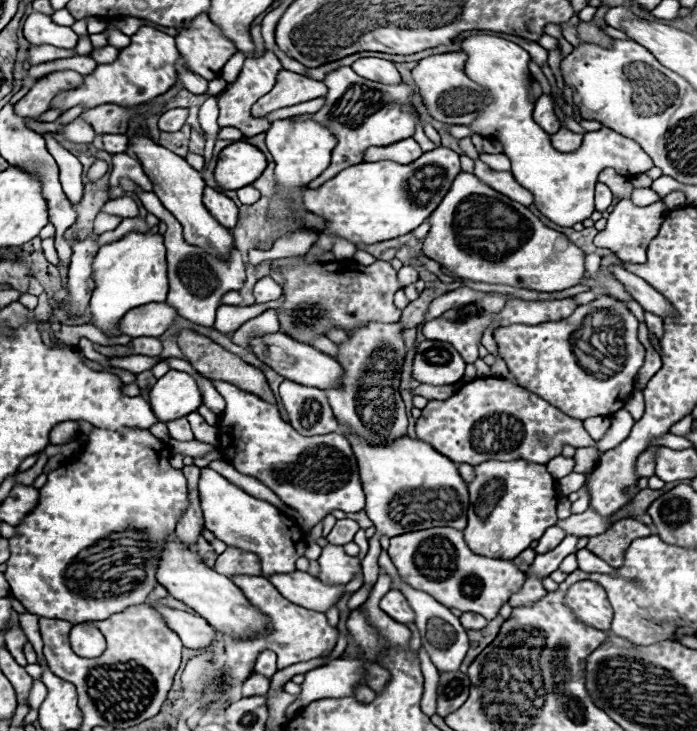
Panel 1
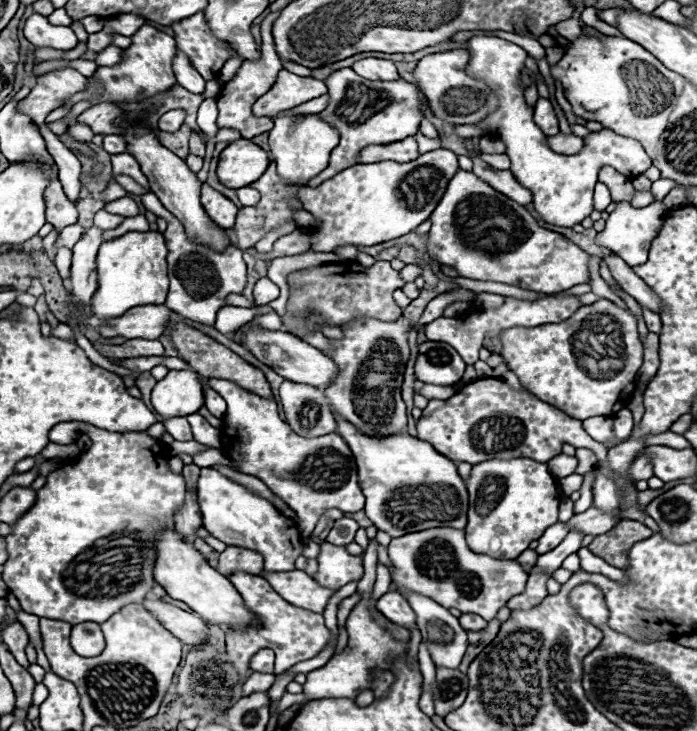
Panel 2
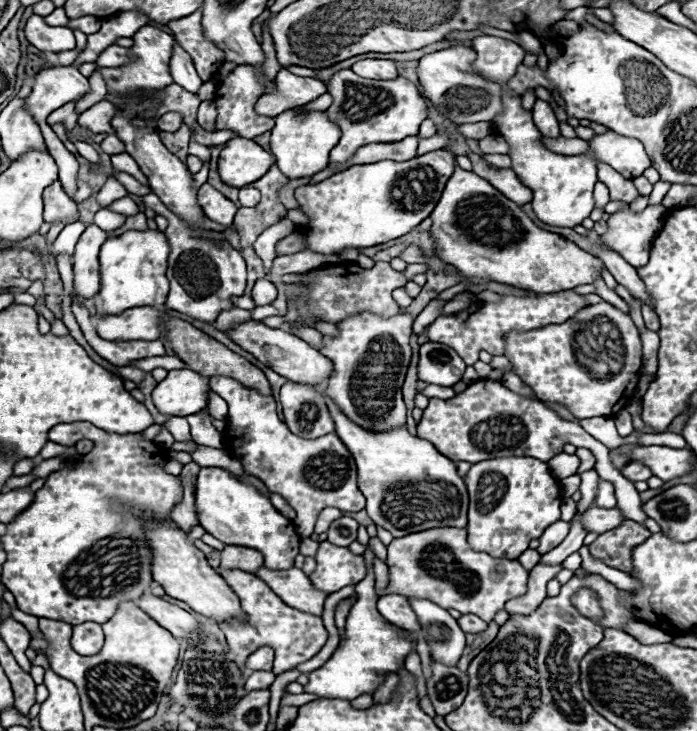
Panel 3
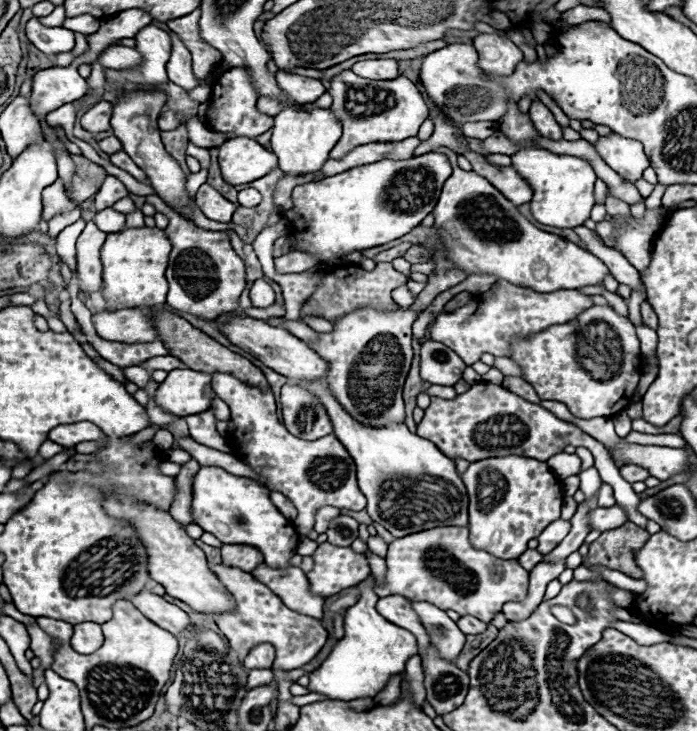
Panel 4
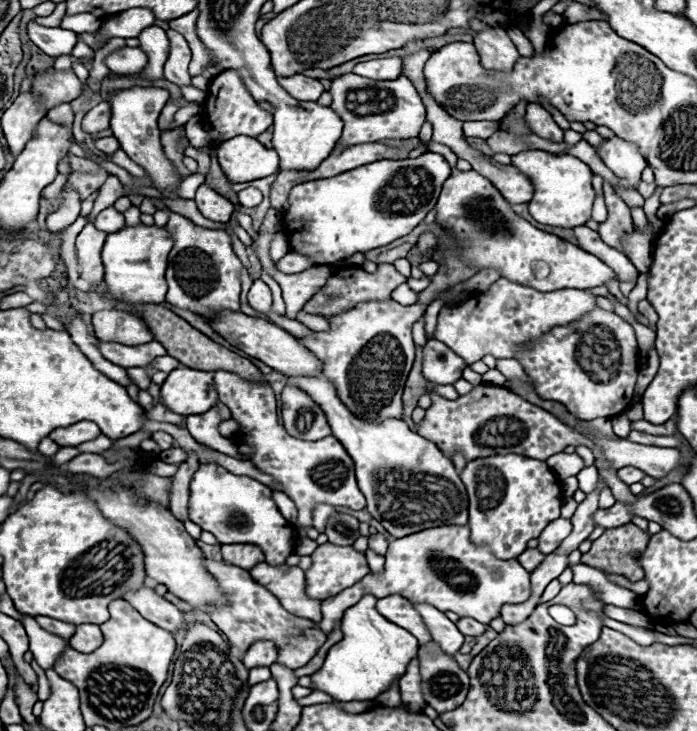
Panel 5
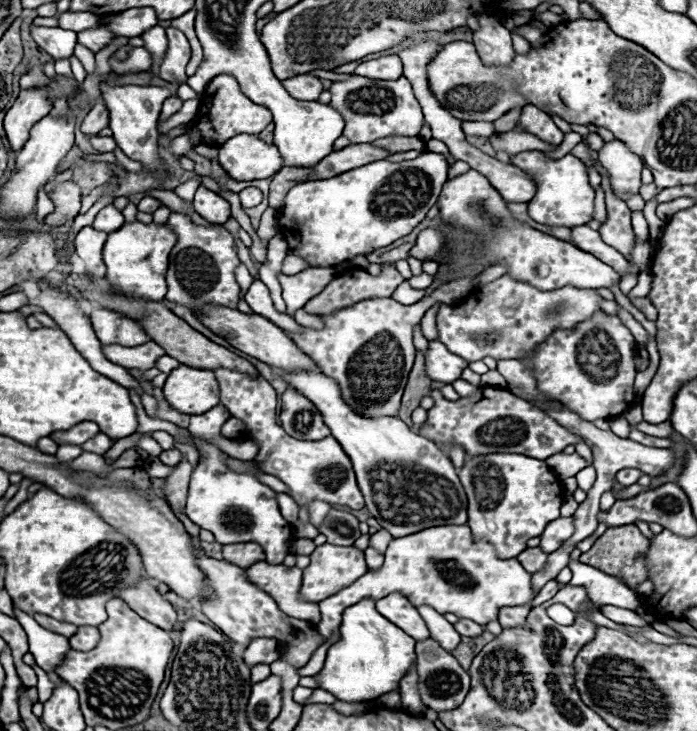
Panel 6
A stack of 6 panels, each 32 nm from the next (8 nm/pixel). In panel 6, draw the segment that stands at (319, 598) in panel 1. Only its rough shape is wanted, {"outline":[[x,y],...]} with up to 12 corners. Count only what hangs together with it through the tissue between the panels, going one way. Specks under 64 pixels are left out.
{"outline":[[256,562],[248,580],[288,616],[320,622],[316,602],[300,600],[302,570]]}

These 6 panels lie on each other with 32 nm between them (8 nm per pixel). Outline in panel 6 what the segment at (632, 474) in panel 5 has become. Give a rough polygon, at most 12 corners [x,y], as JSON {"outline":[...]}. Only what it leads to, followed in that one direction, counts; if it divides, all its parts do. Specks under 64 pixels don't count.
{"outline":[[618,470],[616,480],[622,486],[636,484],[640,470]]}

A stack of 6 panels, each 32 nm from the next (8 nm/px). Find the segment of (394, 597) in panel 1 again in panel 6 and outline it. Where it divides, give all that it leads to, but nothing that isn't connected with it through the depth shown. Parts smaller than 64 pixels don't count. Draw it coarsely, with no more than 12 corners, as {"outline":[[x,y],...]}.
{"outline":[[398,592],[376,610],[416,640],[428,640],[418,610]]}

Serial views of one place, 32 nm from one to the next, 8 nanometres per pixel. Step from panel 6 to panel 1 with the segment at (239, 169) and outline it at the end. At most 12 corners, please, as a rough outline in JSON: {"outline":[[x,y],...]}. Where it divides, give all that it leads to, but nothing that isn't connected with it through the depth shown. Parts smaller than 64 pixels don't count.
{"outline":[[246,142],[218,154],[214,180],[224,190],[252,184],[264,154]]}

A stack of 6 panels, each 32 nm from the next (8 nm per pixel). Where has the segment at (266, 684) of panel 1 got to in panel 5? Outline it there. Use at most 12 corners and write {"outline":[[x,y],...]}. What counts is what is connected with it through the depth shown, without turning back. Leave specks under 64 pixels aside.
{"outline":[[252,668],[248,684],[256,686],[272,678],[270,668]]}

